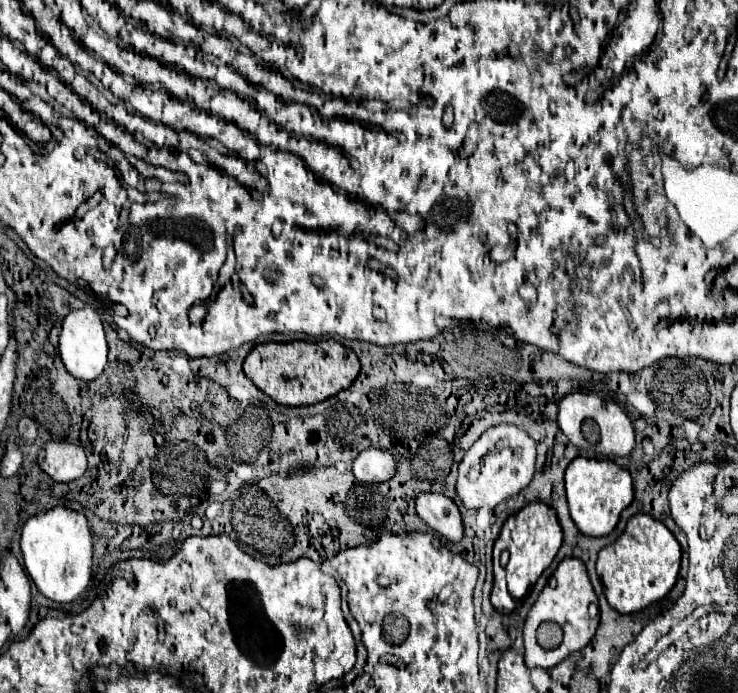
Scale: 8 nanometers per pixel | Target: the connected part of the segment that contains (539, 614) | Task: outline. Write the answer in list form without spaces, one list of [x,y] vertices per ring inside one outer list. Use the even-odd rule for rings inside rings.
[[[564,558],[560,562],[560,566],[556,568],[556,572],[552,574],[552,578],[548,580],[548,584],[544,586],[544,590],[540,592],[538,600],[530,608],[530,612],[526,616],[526,622],[524,622],[524,648],[526,648],[524,660],[526,660],[528,668],[536,668],[536,666],[552,668],[558,662],[562,662],[564,658],[568,658],[574,650],[582,650],[594,638],[598,620],[588,616],[590,602],[596,602],[596,594],[592,590],[590,578],[586,574],[584,562],[578,560],[578,558]],[[546,620],[558,622],[564,630],[564,638],[562,638],[560,646],[556,646],[552,650],[546,650],[536,642],[536,628]]]

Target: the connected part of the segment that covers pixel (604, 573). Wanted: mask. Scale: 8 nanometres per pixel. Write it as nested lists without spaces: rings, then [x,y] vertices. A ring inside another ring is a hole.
[[[636,514],[628,520],[624,534],[600,550],[596,572],[604,584],[608,604],[620,614],[634,614],[662,600],[676,584],[680,570],[680,544],[674,534],[648,514]]]

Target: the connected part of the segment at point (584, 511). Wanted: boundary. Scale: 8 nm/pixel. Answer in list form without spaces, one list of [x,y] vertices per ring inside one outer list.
[[[574,458],[566,468],[566,496],[570,506],[570,516],[578,530],[588,536],[606,536],[610,534],[622,510],[632,502],[632,476],[628,470],[620,468],[612,460],[596,460],[596,458]]]

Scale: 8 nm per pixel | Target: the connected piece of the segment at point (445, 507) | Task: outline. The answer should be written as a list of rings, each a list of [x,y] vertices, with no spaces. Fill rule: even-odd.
[[[422,492],[416,496],[416,512],[438,536],[446,538],[450,544],[462,538],[462,516],[450,498],[442,494]]]

